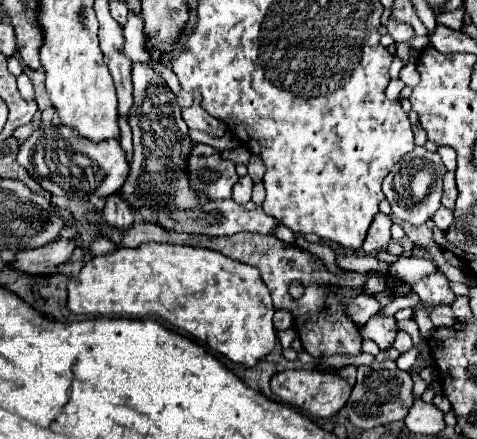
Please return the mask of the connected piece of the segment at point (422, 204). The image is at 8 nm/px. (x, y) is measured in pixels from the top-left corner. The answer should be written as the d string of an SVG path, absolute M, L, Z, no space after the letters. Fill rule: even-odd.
M415 146L409 154L405 154L385 176L383 194L391 204L391 216L395 220L407 220L413 226L421 226L433 218L433 214L441 206L443 196L443 174L447 168L443 166L437 152L429 152L423 146Z

